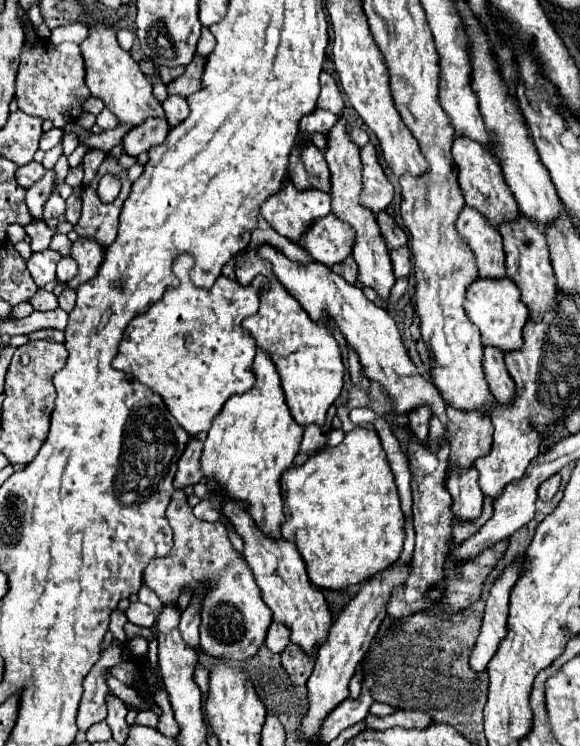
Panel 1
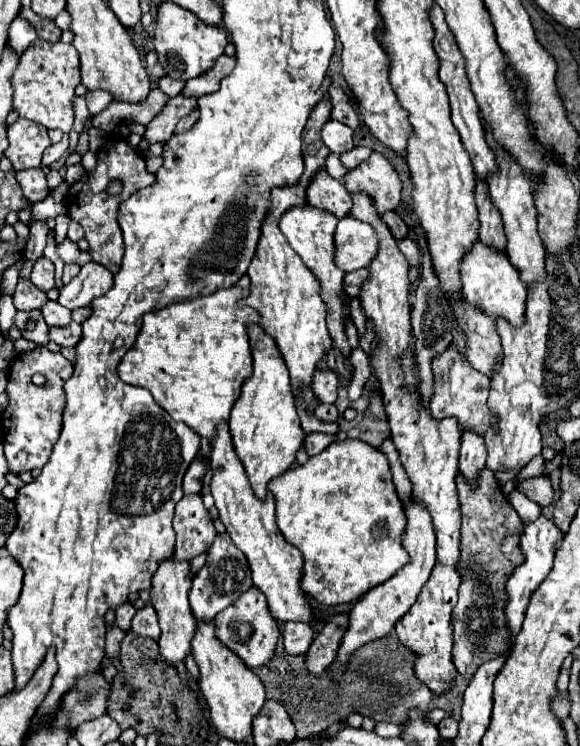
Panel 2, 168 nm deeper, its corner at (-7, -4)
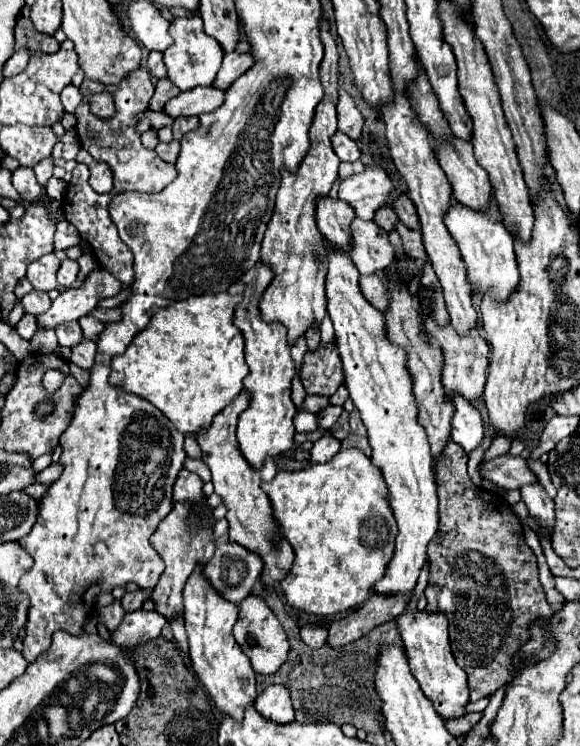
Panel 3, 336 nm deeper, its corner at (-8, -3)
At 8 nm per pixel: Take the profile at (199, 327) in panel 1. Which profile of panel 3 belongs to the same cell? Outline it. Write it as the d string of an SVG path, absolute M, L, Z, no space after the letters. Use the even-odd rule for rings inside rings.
M205 293L199 297L189 297L175 301L169 307L157 309L151 315L147 329L143 329L127 347L123 355L113 357L111 365L111 385L119 385L147 401L151 401L175 427L183 429L185 435L209 427L213 417L223 411L231 401L243 391L243 379L249 375L245 363L245 343L243 333L233 325L233 313L241 295L229 293Z

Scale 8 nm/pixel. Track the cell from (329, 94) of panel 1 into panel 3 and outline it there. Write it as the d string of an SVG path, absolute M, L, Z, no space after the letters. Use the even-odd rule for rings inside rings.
M339 91L339 103L337 103L337 117L339 117L339 129L347 133L351 139L357 139L363 129L363 115L355 107L349 93Z

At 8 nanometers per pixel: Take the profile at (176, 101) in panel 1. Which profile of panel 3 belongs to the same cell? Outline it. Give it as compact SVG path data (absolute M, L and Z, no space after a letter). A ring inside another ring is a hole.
M177 117L173 123L173 137L179 141L185 133L193 131L197 127L199 119L197 117Z

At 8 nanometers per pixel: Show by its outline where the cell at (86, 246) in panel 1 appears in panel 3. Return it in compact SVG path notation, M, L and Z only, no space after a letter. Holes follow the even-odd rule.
M93 269L79 287L69 287L59 293L51 309L37 317L39 327L57 327L59 323L81 319L97 307L101 299L113 297L121 291L119 279L105 269Z

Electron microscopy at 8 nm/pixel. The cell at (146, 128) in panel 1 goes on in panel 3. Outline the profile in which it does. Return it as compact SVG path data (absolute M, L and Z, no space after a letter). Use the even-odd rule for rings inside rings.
M203 87L203 89L191 89L183 91L165 105L165 113L171 119L177 119L179 115L201 115L217 109L223 103L223 91L215 87Z

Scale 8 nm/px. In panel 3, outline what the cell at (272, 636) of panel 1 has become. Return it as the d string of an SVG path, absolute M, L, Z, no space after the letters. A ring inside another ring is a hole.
M303 625L299 629L299 635L301 635L301 641L311 649L319 649L327 641L327 629L317 625Z

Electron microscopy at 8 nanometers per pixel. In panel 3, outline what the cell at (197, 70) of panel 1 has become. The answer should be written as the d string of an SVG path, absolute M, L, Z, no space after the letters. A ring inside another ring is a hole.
M237 51L227 53L223 57L223 65L221 65L219 73L217 73L217 79L215 79L213 87L215 89L223 89L223 91L229 89L231 81L235 81L237 77L241 77L251 65L253 65L253 61L251 61L251 55L249 53L245 53L245 55L237 53Z

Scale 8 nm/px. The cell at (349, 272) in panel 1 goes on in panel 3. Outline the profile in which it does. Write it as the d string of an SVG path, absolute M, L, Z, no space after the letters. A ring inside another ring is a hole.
M367 275L359 279L363 297L379 311L383 311L383 305L387 305L387 287L377 275Z

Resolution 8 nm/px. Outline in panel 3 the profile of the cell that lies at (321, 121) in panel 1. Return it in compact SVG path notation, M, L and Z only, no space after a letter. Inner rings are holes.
M337 131L331 137L331 143L333 143L333 149L335 149L335 153L337 153L337 157L341 161L357 161L359 159L359 147L357 147L357 143L351 137L347 137L345 133Z

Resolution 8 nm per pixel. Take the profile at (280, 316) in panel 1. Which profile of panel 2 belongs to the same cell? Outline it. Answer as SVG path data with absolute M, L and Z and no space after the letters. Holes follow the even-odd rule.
M326 76L322 82L322 100L318 102L318 106L314 106L314 110L308 118L306 130L302 132L302 146L304 146L302 154L304 154L304 164L306 164L304 174L300 176L298 184L272 190L272 206L266 214L264 224L262 224L262 236L258 242L256 256L248 268L248 276L252 280L250 296L244 300L244 304L252 306L260 312L260 326L266 330L266 334L270 334L276 340L276 344L282 352L282 358L290 370L292 388L294 388L294 392L300 394L300 398L306 406L316 402L314 394L310 390L310 380L312 380L314 368L318 368L318 366L326 368L326 354L332 348L332 338L326 328L328 308L320 298L318 280L306 268L306 264L298 258L298 254L290 248L286 238L280 234L278 224L280 224L280 218L286 210L290 210L294 206L306 206L306 188L308 188L310 180L316 176L316 172L326 166L326 158L328 158L330 150L326 150L326 144L322 142L320 132L322 132L322 126L330 120L330 102L326 98L326 90L330 88L330 84L332 84L332 80Z

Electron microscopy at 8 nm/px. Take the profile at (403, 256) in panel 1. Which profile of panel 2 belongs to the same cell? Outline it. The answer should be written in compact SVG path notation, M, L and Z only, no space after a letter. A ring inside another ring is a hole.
M404 238L398 242L398 248L400 252L408 258L410 266L418 266L420 264L420 250L418 250L418 244L412 240L412 238Z

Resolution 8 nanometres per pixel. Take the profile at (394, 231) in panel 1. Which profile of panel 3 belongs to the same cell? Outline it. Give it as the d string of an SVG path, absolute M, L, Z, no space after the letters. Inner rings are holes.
M383 207L379 209L379 213L375 213L375 219L373 219L379 227L383 227L387 233L391 233L395 229L395 225L399 223L399 217L395 215L395 211L391 207Z

